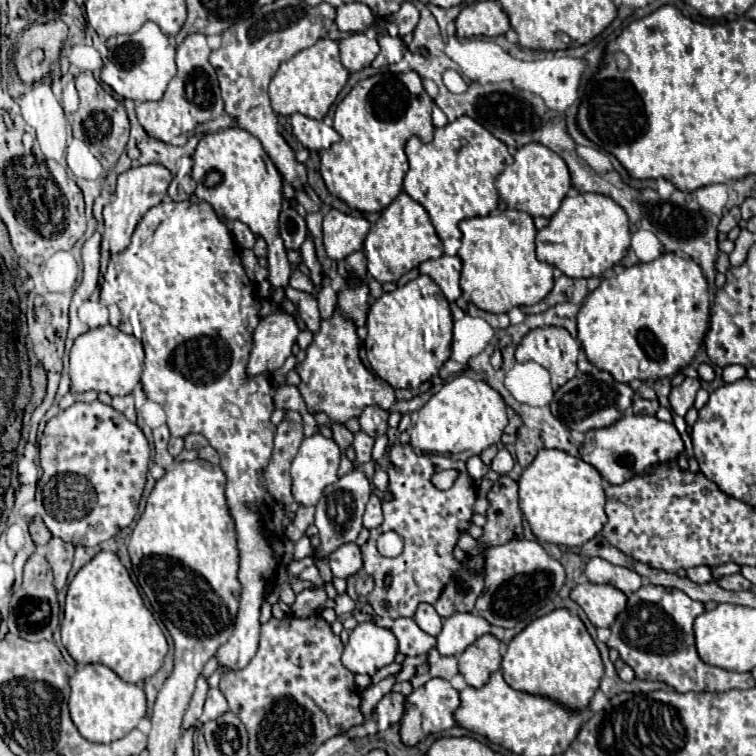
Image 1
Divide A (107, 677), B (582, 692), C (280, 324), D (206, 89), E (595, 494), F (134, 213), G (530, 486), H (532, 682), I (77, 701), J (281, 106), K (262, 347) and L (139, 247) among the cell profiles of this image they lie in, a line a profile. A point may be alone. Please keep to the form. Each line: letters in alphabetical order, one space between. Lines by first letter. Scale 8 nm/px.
A I
B H
C K
D
E G
F
J
L

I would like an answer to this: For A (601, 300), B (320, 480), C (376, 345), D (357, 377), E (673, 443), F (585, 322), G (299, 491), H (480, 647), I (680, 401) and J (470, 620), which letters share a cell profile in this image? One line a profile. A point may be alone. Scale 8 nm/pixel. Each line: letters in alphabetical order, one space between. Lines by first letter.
A F
B G
C
D
E
H
I
J

